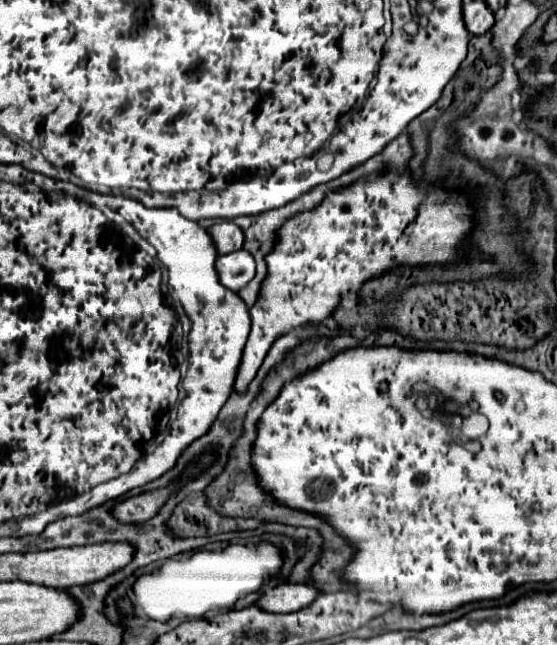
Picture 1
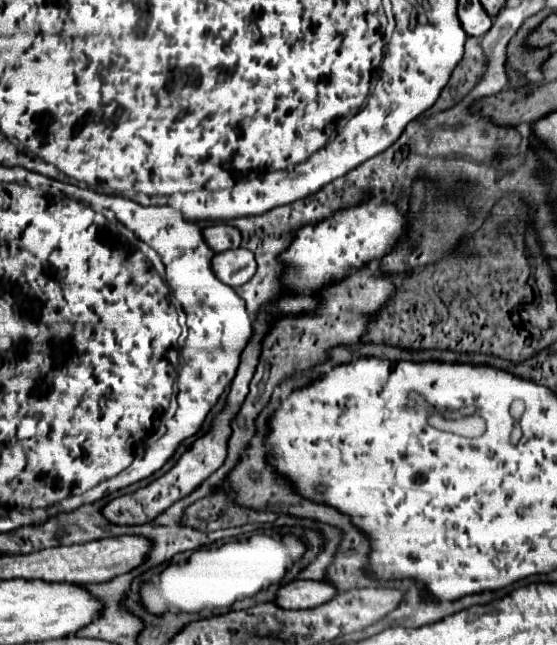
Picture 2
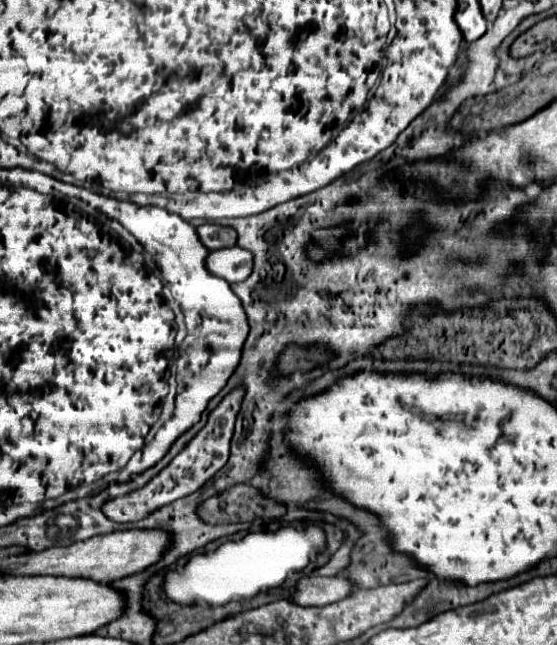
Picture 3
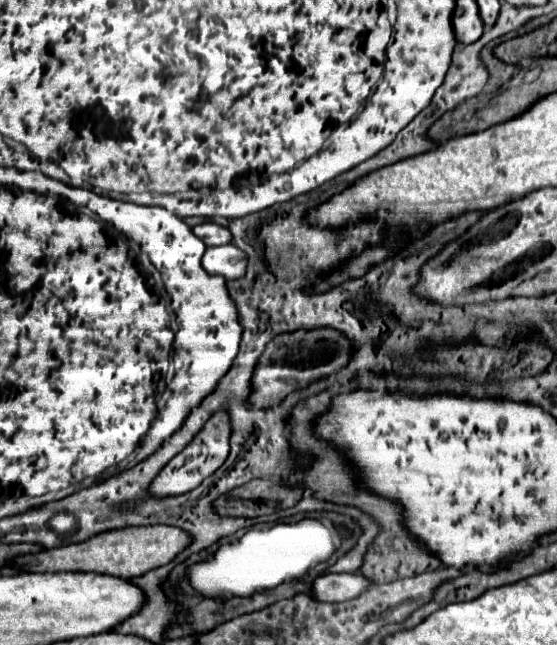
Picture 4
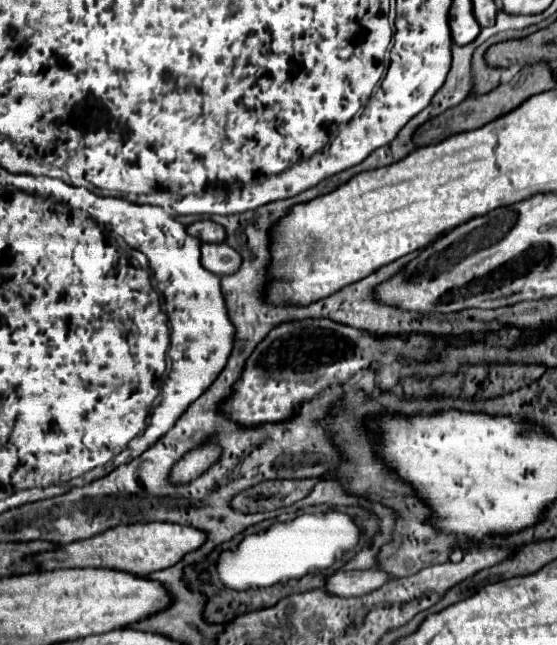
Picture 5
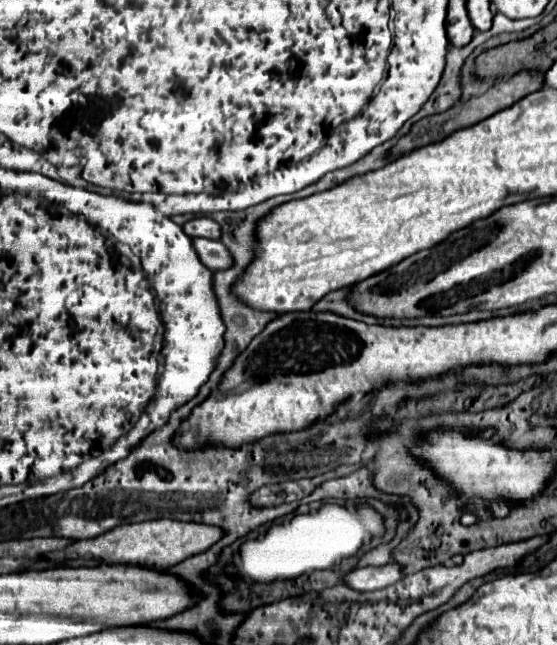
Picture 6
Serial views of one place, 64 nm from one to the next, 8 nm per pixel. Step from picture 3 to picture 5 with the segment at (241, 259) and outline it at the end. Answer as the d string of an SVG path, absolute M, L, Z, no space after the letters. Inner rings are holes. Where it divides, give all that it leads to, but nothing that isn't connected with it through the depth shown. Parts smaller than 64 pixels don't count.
M202 244L202 266L218 276L234 274L240 268L240 254L228 244Z

